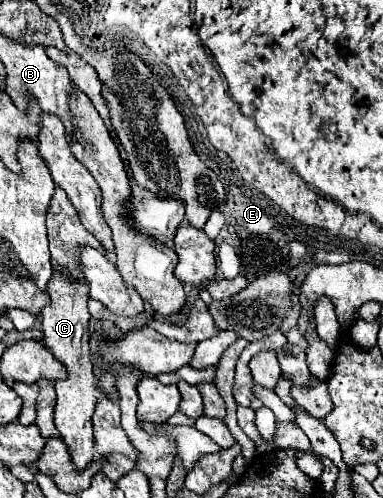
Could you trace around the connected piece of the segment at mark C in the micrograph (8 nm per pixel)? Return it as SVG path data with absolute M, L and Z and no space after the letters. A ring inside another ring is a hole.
M59 270L53 272L51 282L47 284L47 294L51 296L51 306L43 308L41 324L43 324L43 344L53 352L53 356L63 362L67 370L67 378L55 382L55 426L61 432L63 442L67 444L71 458L79 470L83 470L93 460L93 422L91 416L95 412L97 404L97 388L95 388L95 376L93 376L93 364L91 364L91 352L89 352L89 310L87 310L87 282L81 280L69 280L59 274Z

